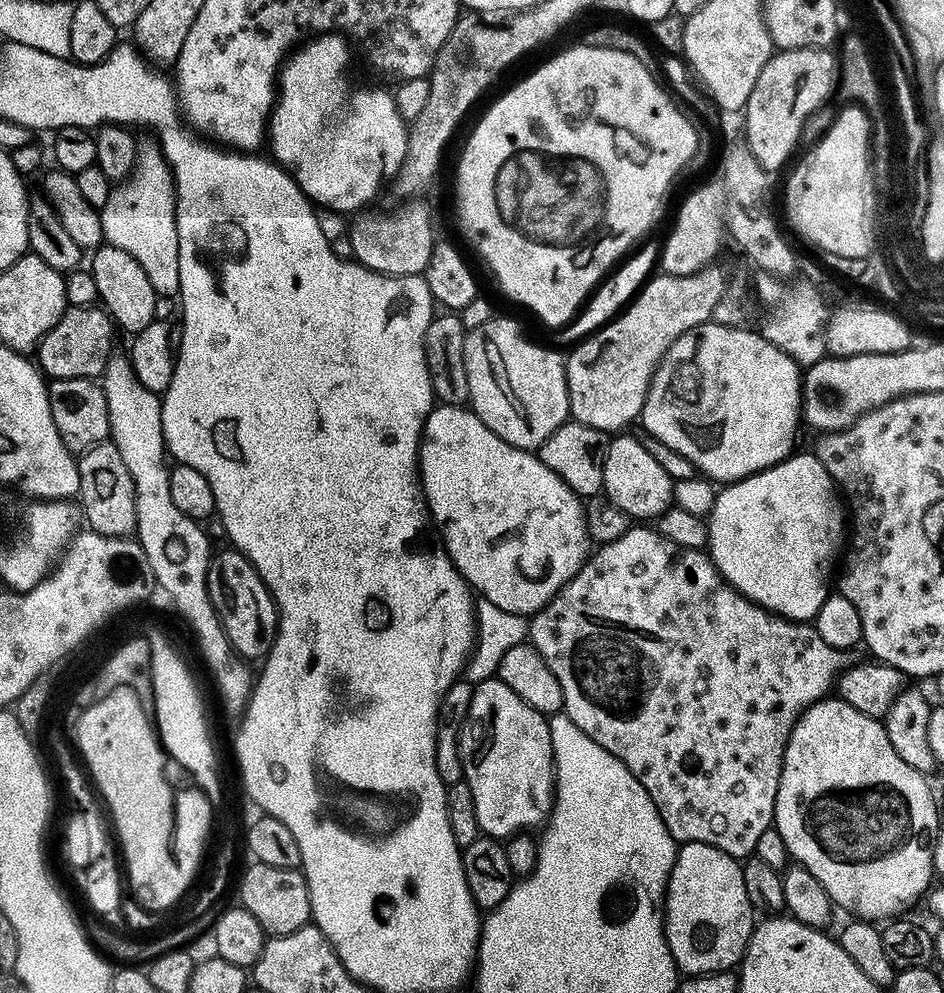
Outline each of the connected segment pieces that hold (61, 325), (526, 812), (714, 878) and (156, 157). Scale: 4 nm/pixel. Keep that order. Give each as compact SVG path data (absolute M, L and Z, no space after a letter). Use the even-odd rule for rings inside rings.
M65 307L62 318L44 335L38 345L38 367L45 377L52 380L62 378L86 378L96 380L103 377L110 358L114 355L112 343L118 335L112 317L103 307Z
M489 678L475 685L470 710L460 727L460 757L483 835L506 840L521 828L547 821L555 801L548 722L501 680Z
M681 843L664 898L664 933L677 969L685 977L733 971L748 949L752 916L741 861L709 844Z
M141 153L137 157L137 164L132 175L113 187L109 201L100 211L105 241L118 249L126 250L138 261L146 270L146 276L159 296L175 297L180 291L180 283L178 282L177 203L175 176L171 172L169 162L163 153Z

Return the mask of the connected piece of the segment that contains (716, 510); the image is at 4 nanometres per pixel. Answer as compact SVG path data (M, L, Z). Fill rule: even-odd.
M797 451L795 454L789 456L781 464L775 464L772 468L756 472L753 476L747 476L745 480L737 480L729 483L727 486L721 487L724 489L721 490L720 488L715 493L711 513L706 520L708 525L707 547L710 549L710 555L712 561L716 564L716 569L724 577L724 581L730 587L736 589L737 592L741 592L746 599L753 600L758 606L772 613L773 616L785 616L788 620L808 622L813 619L819 607L830 595L828 575L832 572L832 563L835 560L837 563L838 553L841 551L842 541L846 536L846 508L842 503L841 497L838 495L836 485L832 483L826 466L822 466L822 462L811 451L799 452Z

